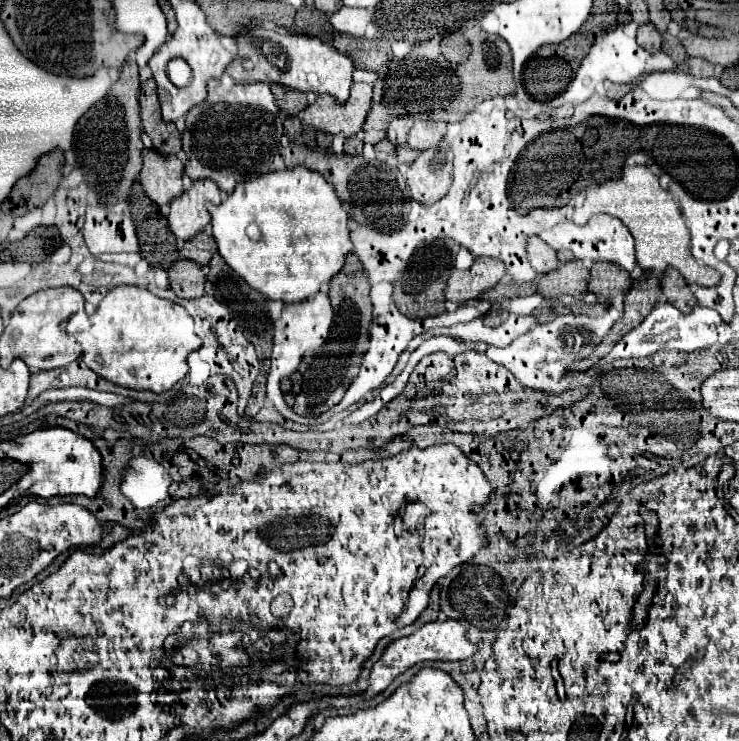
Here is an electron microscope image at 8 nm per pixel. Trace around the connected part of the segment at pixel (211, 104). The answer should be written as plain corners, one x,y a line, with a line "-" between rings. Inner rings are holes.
209,81
209,97
203,105
197,105
187,113
187,131
183,133
183,151
187,153
185,173
193,179
211,179
219,185
219,189
231,195
237,183
245,183
253,177
265,175
271,171
273,157
279,153
281,137
283,137
283,115
275,105
273,93
267,83
249,83
235,85
233,89
225,89
219,81

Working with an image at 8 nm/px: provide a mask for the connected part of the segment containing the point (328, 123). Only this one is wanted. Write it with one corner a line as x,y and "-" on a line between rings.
353,83
347,105
339,105
333,97
317,97
317,101
299,113
301,121
313,129
331,135
353,137
361,131
371,109
373,87
367,83

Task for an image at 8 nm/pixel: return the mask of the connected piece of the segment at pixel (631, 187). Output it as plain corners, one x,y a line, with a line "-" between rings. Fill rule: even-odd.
635,165
635,167
625,167
623,177
617,181
605,181
599,183
591,189
587,189
585,203
583,207
577,209
577,217
573,221
577,225
585,225
593,215
605,213
611,217
617,217
623,221
623,225
629,229
629,233
635,239
635,249
637,249
637,263
643,271
665,271
667,267
675,267
681,271
687,283
695,283
701,287
715,287
721,281
719,271
701,265
693,255
691,255
691,237
689,229
685,225
685,219
679,211
679,205
675,203
673,195
659,185
659,177
653,175
645,165

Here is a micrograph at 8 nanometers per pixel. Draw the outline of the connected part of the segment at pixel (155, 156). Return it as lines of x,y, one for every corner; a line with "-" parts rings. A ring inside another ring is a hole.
145,149
139,181
151,201
157,205
169,205
185,191
183,163
175,155
161,155
155,149

